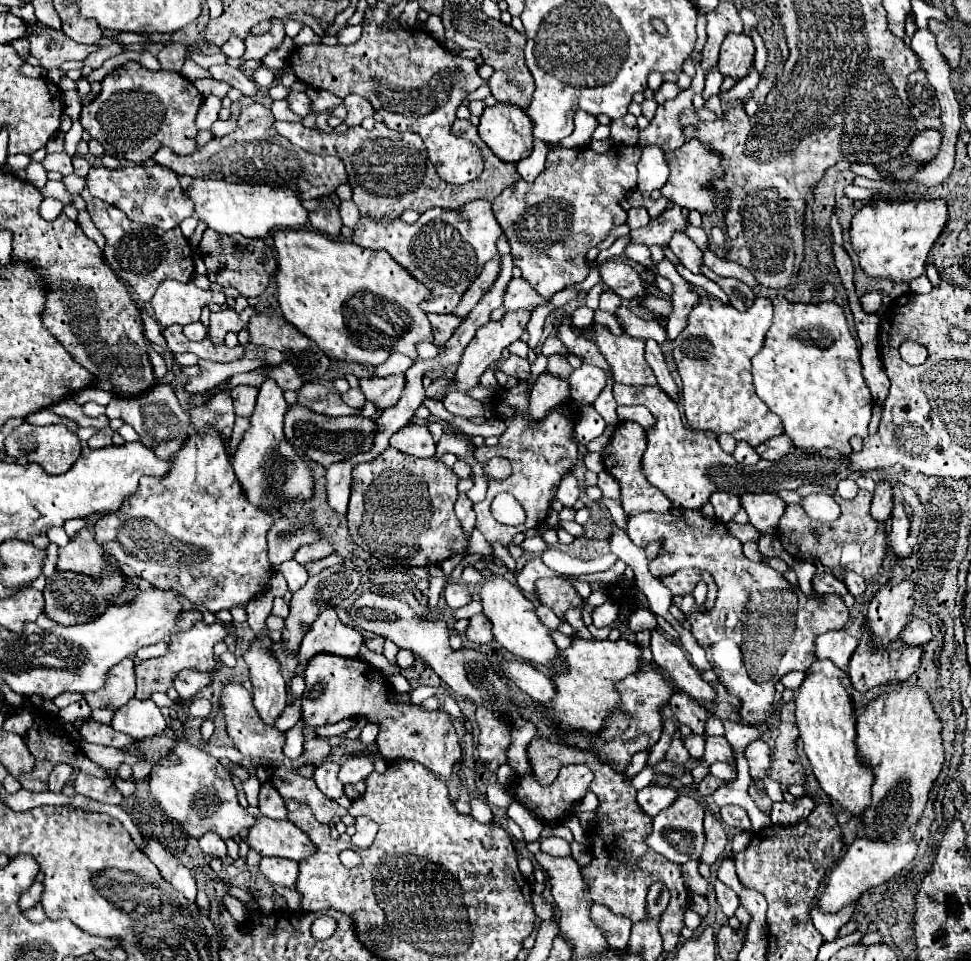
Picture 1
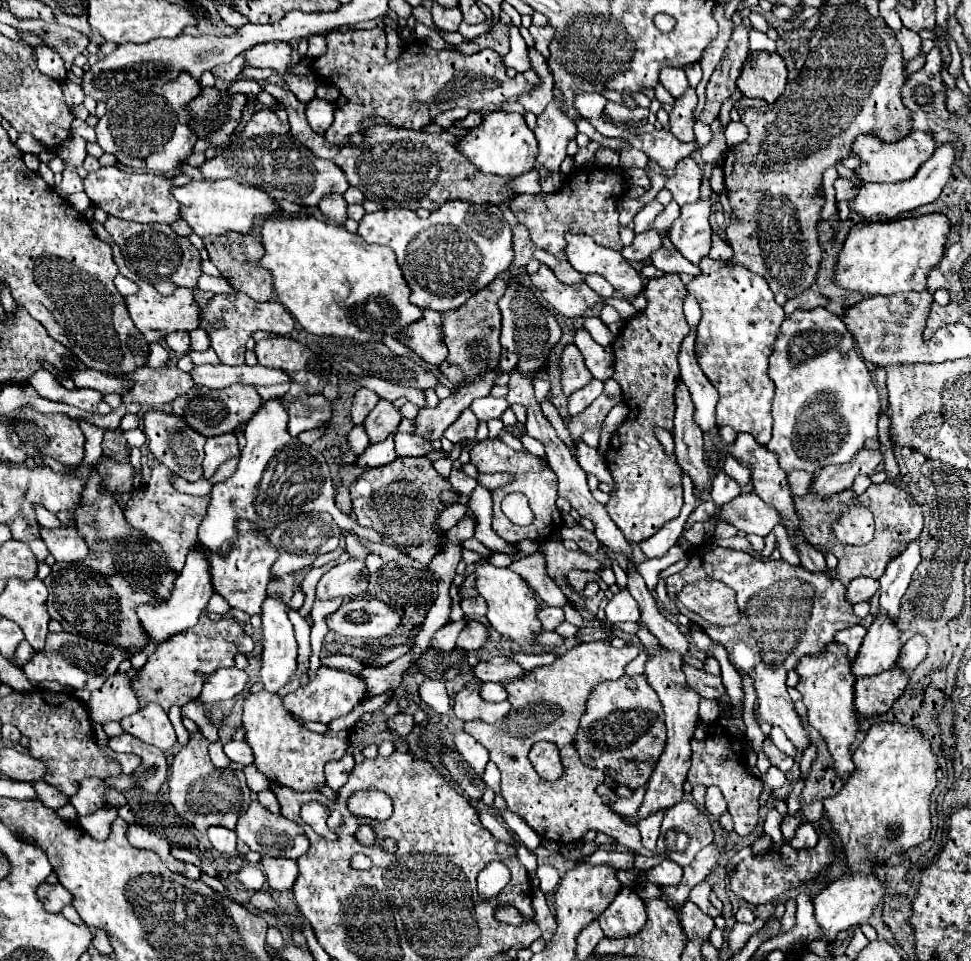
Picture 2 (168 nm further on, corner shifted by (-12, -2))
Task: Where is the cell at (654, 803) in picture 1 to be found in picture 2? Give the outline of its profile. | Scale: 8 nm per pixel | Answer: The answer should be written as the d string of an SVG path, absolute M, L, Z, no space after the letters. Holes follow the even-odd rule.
M658 811L658 813L646 817L644 821L638 823L638 829L640 829L640 835L642 835L642 843L650 851L656 851L656 839L658 839L658 833L660 833L662 817L664 817L664 813Z

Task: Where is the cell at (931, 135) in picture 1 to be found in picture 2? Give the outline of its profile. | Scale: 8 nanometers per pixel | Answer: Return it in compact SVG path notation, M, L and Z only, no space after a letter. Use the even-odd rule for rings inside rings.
M912 131L912 133L908 133L906 137L902 137L900 141L894 141L894 143L884 143L874 135L860 135L852 143L852 155L856 155L862 163L858 169L854 169L854 173L862 183L906 181L906 179L916 175L920 165L924 161L928 161L932 157L932 153L934 153L934 139L932 139L930 133L924 133L924 131Z

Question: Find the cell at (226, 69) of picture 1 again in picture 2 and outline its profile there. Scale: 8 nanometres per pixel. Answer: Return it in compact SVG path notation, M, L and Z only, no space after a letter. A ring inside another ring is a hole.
M266 83L264 89L274 95L288 111L290 133L308 147L316 157L330 159L344 171L350 185L358 187L366 199L382 203L386 209L428 209L436 211L448 199L462 199L470 203L508 203L512 193L506 189L508 177L496 177L480 173L464 155L456 149L456 135L452 133L422 133L414 129L396 129L386 125L374 125L366 129L362 145L330 145L322 135L314 133L306 121L306 105L296 95L280 85Z

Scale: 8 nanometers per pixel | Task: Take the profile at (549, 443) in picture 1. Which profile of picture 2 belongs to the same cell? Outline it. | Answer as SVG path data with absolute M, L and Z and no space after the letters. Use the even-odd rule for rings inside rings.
M486 439L482 443L478 443L472 451L470 451L470 461L476 465L476 469L480 473L510 473L514 477L514 481L510 485L504 485L504 487L498 487L492 491L492 499L494 499L494 519L492 519L492 529L508 543L518 543L522 539L532 539L532 541L540 541L540 539L548 539L552 537L554 533L560 531L560 527L564 525L562 521L562 515L560 511L556 509L556 491L558 491L558 481L556 481L556 475L552 469L548 469L546 461L534 457L532 453L524 451L524 453L518 453L518 451L512 451L508 445L504 445L502 441L492 441L492 439ZM512 491L520 491L524 495L528 495L528 501L530 501L530 507L534 511L534 521L526 527L520 527L520 525L514 525L514 523L508 523L506 521L506 515L502 513L500 509L500 503L502 499L512 493Z

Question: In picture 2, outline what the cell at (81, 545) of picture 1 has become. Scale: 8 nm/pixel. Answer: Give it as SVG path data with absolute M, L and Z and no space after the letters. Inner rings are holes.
M40 527L40 537L48 545L48 549L56 561L72 563L72 561L80 561L88 555L84 539L72 527L58 527L58 529Z

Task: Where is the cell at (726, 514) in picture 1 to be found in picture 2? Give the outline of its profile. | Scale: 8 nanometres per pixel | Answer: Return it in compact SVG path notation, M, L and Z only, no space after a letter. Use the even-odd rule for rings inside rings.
M724 471L714 473L710 497L712 497L712 501L714 501L718 507L726 505L728 501L732 501L732 499L738 497L738 495L740 495L740 485L738 485L734 479L730 479Z

